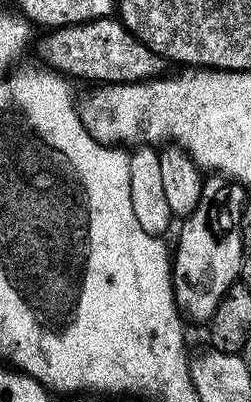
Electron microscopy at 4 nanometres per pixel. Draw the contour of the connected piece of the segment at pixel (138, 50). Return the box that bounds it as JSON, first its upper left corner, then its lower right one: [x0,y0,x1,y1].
[39,17,166,84]

